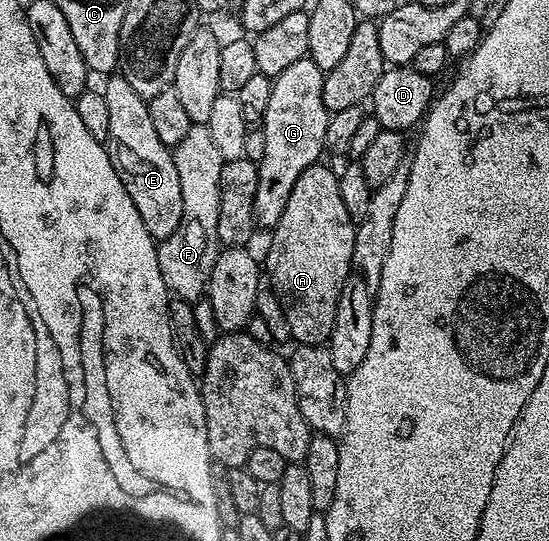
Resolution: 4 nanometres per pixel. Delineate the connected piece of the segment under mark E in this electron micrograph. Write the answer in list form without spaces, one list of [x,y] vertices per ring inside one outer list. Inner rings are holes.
[[[111,74],[105,83],[106,87],[103,86],[101,92],[108,105],[109,142],[115,143],[130,158],[115,158],[114,168],[120,181],[124,181],[124,189],[128,189],[128,197],[132,197],[132,205],[136,205],[148,233],[156,241],[161,241],[174,233],[182,220],[180,177],[176,173],[174,152],[160,141],[156,128],[152,126],[147,100],[128,85],[123,75]]]

